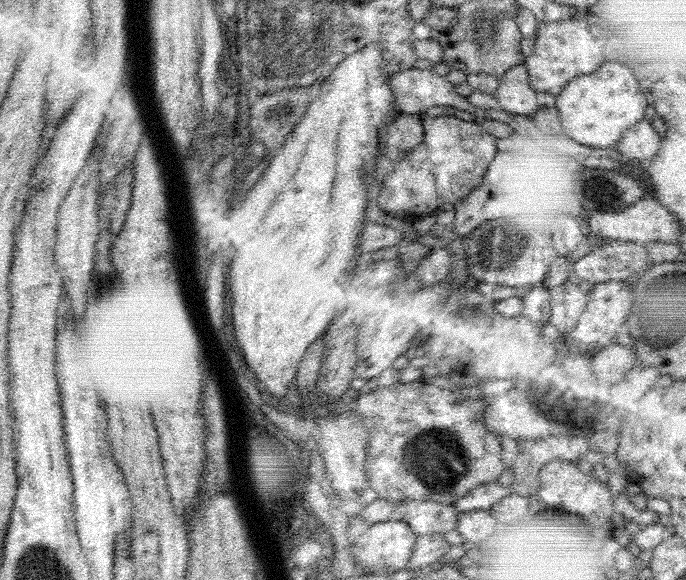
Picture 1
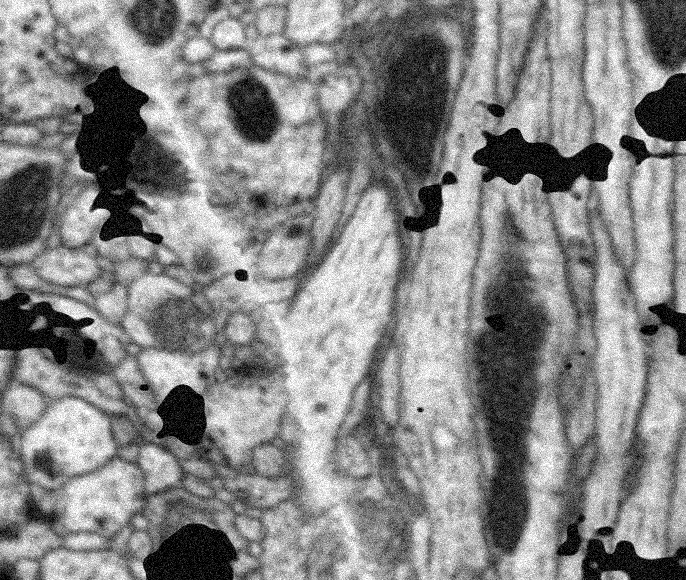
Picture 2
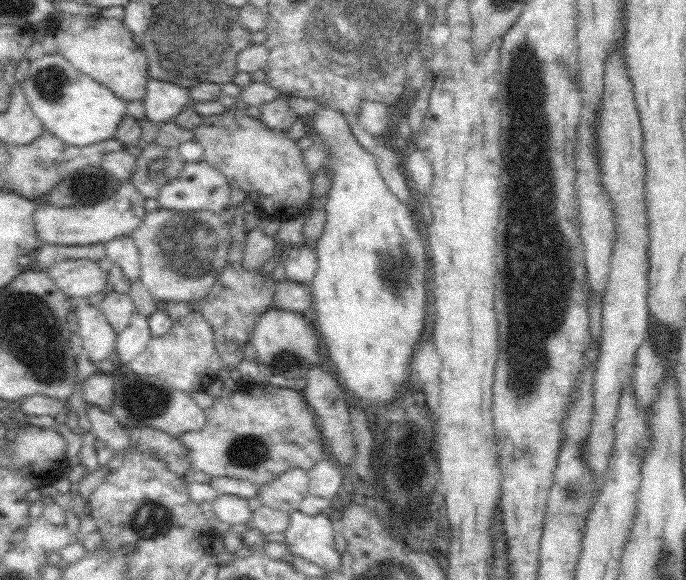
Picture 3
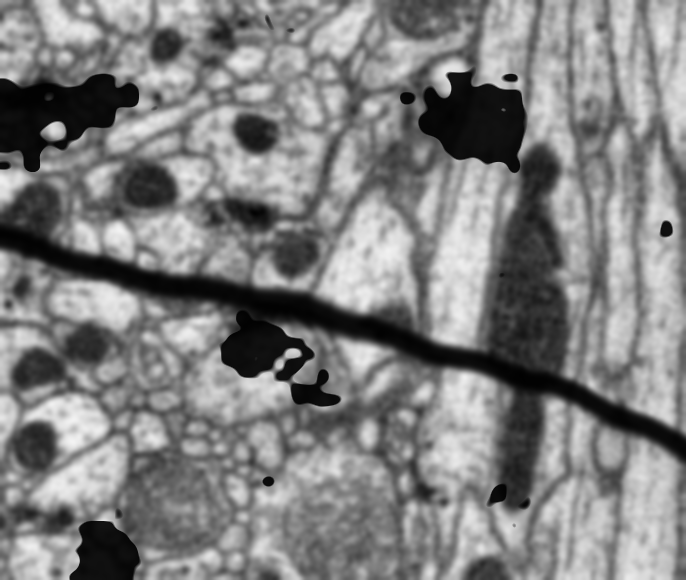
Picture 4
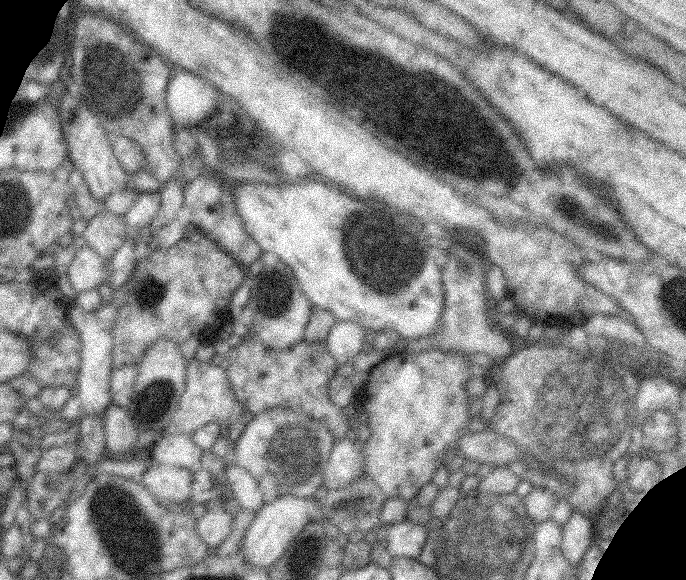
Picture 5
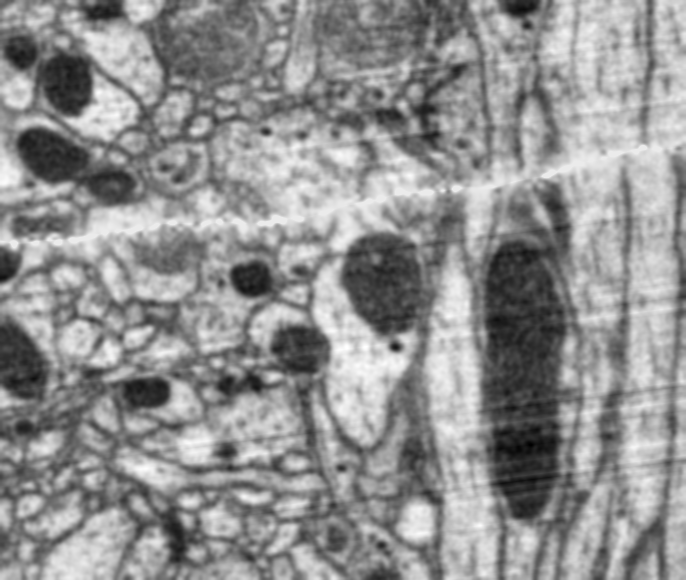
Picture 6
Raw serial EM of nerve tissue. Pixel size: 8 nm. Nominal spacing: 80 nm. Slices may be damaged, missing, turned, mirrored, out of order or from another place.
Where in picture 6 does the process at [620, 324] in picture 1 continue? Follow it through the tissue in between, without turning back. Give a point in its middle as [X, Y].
[76, 340]

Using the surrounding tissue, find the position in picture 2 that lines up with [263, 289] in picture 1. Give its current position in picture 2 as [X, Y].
[360, 306]

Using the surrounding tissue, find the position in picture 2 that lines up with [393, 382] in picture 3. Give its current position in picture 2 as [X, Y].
[392, 189]

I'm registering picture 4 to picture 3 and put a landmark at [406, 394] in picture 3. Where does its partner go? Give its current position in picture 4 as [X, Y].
[406, 221]

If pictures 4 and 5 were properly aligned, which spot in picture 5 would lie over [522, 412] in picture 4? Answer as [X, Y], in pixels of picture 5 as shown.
[550, 199]

